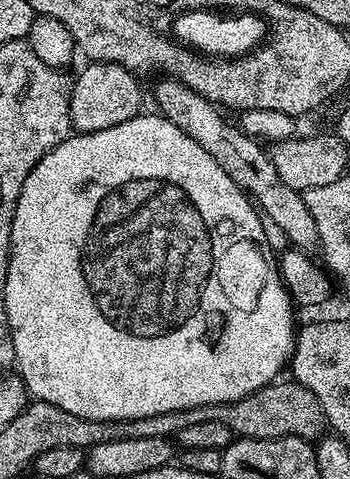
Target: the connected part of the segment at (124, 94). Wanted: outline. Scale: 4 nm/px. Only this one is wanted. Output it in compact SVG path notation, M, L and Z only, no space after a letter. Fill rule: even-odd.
M117 63L84 65L85 68L73 80L71 92L71 120L76 133L94 133L95 130L110 129L137 116L141 106L141 88L138 77Z

